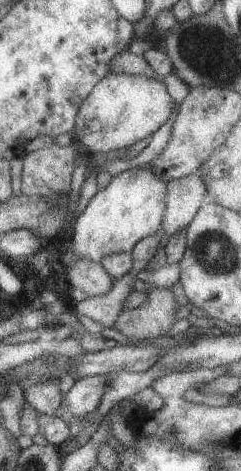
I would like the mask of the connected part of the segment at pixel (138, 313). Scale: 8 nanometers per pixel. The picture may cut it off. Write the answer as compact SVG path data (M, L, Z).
M154 286L148 291L146 301L140 307L125 309L118 315L114 327L126 335L148 340L166 335L178 321L177 303L171 288Z

